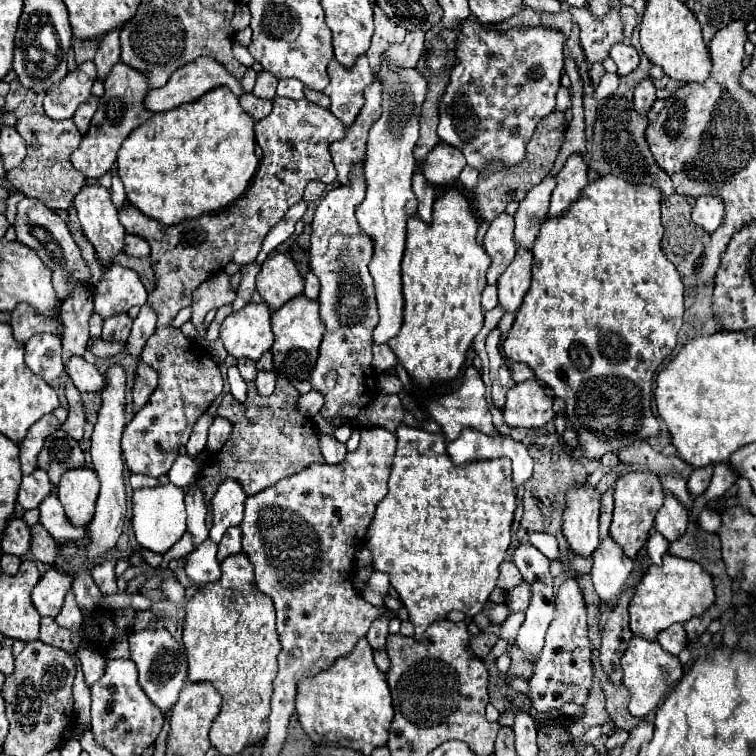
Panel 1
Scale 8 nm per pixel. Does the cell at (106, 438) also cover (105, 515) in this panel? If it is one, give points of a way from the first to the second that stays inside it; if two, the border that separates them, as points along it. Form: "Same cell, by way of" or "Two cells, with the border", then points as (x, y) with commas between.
Same cell, by way of (107, 476)

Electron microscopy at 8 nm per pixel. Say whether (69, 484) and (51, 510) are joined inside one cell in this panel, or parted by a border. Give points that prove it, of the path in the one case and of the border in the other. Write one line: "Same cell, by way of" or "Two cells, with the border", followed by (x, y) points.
Two cells, with the border (54, 493), (64, 506), (64, 511), (72, 525), (77, 525), (78, 527), (88, 526)

